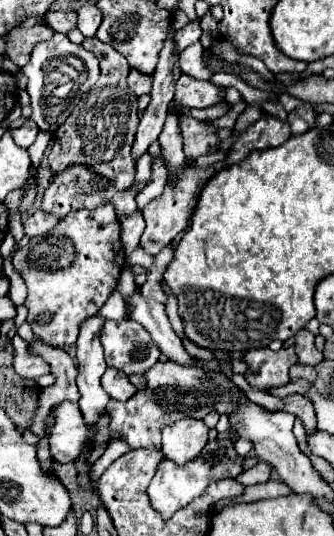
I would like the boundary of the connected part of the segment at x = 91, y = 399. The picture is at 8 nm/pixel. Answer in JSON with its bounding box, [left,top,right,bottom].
[76,315,110,425]

